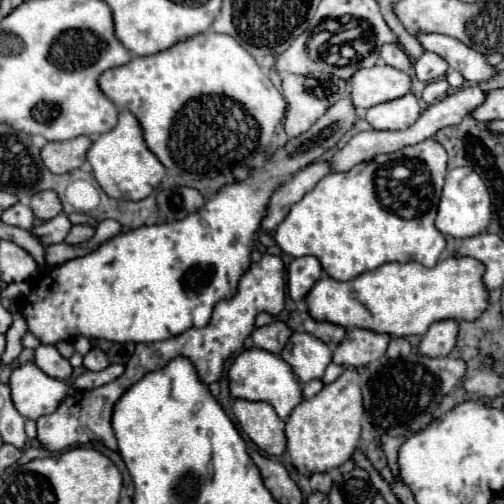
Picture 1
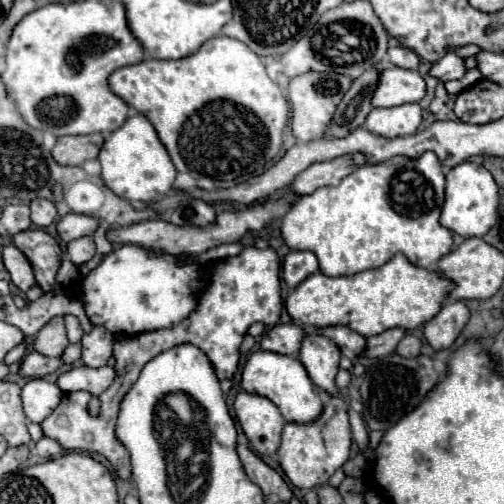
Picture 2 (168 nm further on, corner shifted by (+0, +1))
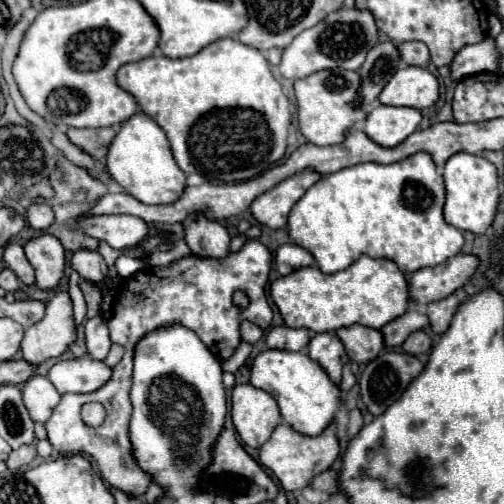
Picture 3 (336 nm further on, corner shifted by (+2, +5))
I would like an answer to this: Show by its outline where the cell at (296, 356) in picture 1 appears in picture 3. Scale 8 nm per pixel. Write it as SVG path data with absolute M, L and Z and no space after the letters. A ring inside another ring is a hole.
M332 332L332 334L316 334L310 344L308 344L308 356L312 360L316 360L332 378L332 382L340 384L342 378L342 366L340 366L340 354L342 354L342 366L346 356L344 344L340 342L340 338Z

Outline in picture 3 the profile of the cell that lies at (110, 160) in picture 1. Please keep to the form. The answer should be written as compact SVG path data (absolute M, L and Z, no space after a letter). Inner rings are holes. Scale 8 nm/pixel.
M142 112L134 114L122 124L108 150L106 168L128 194L144 204L172 204L186 188L186 174L178 168L164 130Z

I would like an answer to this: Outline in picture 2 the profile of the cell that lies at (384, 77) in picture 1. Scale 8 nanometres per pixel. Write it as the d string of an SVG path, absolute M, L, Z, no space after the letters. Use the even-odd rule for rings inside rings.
M388 66L380 70L378 86L372 96L372 106L390 108L408 102L420 102L424 94L426 94L426 84L416 70Z

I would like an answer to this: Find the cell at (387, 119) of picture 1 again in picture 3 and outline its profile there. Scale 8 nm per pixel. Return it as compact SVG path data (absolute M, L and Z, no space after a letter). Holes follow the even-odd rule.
M382 104L368 112L364 132L376 144L384 148L394 148L418 128L420 120L422 114L416 108L394 108Z

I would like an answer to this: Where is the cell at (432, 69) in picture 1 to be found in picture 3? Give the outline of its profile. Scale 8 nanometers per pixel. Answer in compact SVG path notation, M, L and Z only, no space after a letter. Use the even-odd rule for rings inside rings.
M488 36L480 44L464 46L456 54L456 60L452 60L452 64L450 64L452 78L460 80L460 78L480 74L480 72L496 72L500 58L502 58L502 54L498 52L494 38Z

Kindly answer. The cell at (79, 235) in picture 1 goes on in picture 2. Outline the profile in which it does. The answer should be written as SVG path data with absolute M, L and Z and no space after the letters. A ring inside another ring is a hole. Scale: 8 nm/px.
M90 236L76 238L76 240L68 242L68 248L66 248L70 260L72 260L76 266L88 262L88 260L94 256L94 250L96 250L96 248L94 248L94 240L92 240Z

